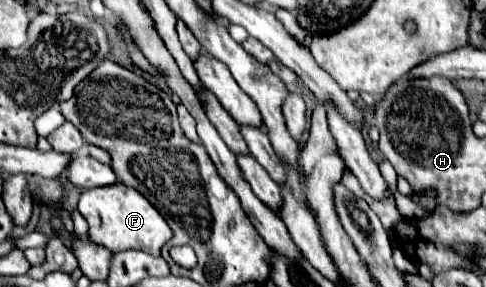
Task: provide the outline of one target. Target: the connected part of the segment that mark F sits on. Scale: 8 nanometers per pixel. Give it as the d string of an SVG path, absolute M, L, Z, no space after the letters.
M114 183L108 187L94 187L80 195L78 211L86 217L90 225L90 239L108 247L110 251L120 249L140 249L150 255L160 255L162 245L172 239L172 229L164 217L154 209L154 205L136 189L124 183Z

